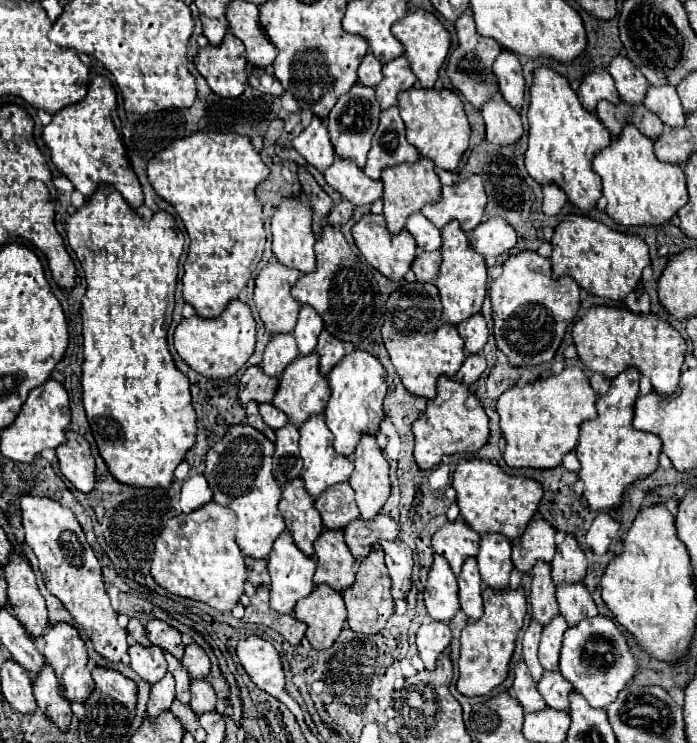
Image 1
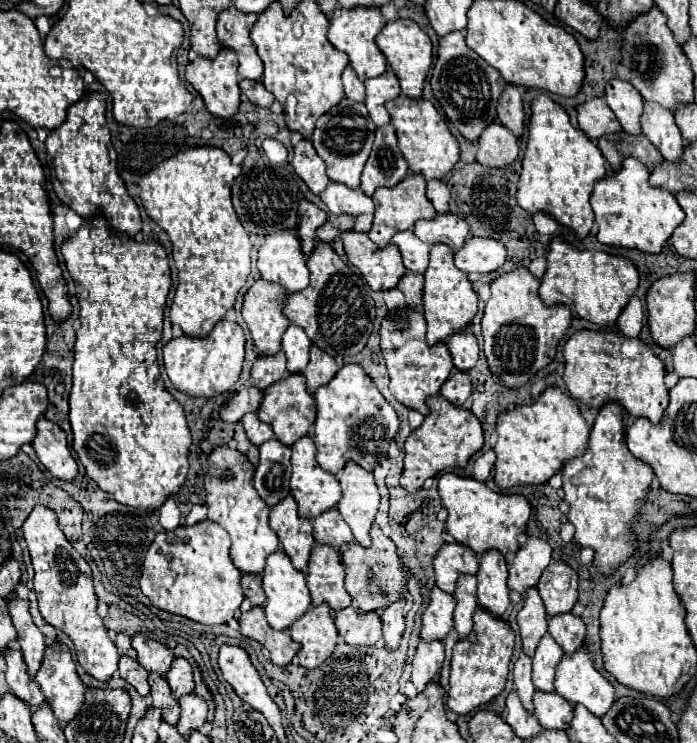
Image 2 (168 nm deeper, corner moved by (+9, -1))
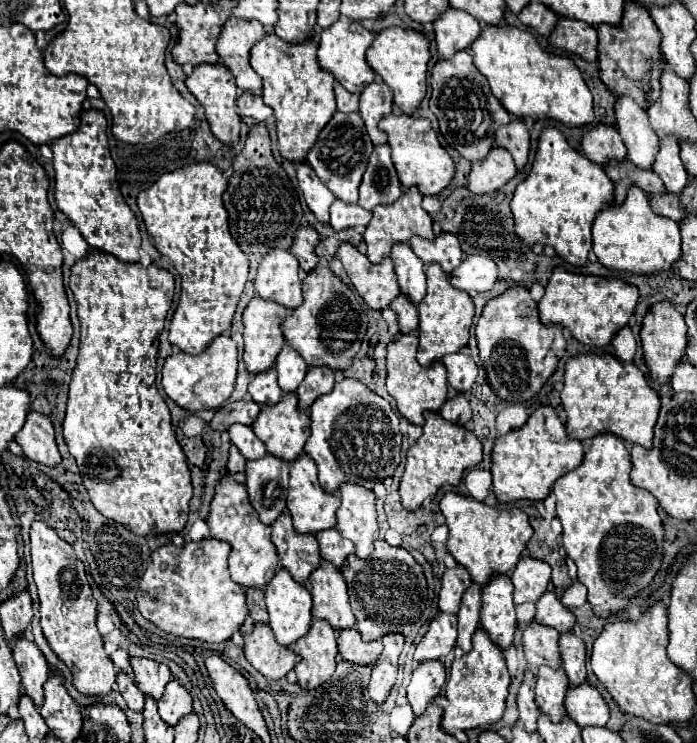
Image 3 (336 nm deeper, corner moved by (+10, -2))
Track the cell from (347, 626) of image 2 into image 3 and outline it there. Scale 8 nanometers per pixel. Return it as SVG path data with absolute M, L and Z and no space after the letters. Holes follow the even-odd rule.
M339 629L337 643L341 657L359 665L373 665L383 649L381 641L363 641L355 629Z

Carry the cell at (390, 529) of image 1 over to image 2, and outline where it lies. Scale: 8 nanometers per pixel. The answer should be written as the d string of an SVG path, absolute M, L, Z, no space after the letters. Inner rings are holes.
M372 526L370 536L372 536L370 548L362 548L360 544L346 544L340 548L342 564L346 570L346 590L352 596L352 606L362 614L382 612L386 610L386 606L390 606L390 602L398 598L404 598L404 600L408 598L404 594L408 592L406 582L410 572L402 564L394 542L378 526Z

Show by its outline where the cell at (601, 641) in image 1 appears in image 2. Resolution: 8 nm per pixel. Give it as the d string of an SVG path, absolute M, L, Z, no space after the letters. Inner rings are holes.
M580 648L574 656L564 656L556 672L556 692L570 704L586 706L594 716L602 718L612 702L612 684L594 668L586 648Z

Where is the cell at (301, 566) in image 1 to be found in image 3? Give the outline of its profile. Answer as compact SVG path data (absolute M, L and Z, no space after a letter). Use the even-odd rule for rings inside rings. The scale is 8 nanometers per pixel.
M279 569L265 587L269 627L277 643L291 647L311 625L311 595L305 585L295 583L289 571Z

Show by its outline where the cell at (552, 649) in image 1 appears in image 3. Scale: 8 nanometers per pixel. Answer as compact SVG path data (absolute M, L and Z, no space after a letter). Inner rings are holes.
M549 665L539 667L535 703L553 721L557 721L557 719L561 719L561 715L565 715L563 697L565 697L567 687L569 687L569 679L563 669L551 669Z

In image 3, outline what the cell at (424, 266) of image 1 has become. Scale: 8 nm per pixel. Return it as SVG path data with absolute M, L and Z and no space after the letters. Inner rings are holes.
M405 293L397 295L397 299L393 299L393 303L389 307L397 313L401 331L417 331L417 327L419 327L419 313L417 313L415 303Z

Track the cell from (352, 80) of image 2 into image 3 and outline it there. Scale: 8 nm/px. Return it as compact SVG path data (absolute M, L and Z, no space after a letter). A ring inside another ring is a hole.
M335 83L335 97L337 97L337 109L339 111L357 111L359 109L359 93L351 93L345 91L345 87L341 87L341 83Z

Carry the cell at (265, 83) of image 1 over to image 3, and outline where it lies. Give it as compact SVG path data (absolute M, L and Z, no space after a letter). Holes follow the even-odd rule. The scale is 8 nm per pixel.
M249 91L241 93L241 97L237 99L237 105L239 105L241 115L253 117L255 121L265 121L267 117L273 115L273 111L263 103L263 97L255 95L255 93L249 93Z

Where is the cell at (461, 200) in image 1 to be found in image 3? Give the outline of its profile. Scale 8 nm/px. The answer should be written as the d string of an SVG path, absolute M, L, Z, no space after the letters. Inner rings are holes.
M443 231L435 239L423 239L419 235L413 235L409 245L415 251L415 255L425 261L425 265L441 263L441 267L443 267L443 271L447 271L447 275L463 261L463 251L459 247L459 239L447 231Z

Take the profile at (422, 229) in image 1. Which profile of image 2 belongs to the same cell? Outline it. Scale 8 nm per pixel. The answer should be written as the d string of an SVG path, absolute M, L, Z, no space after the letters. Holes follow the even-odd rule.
M412 230L398 232L398 234L392 238L392 244L398 246L406 270L410 270L410 272L414 272L414 274L424 274L424 272L426 272L430 246L424 244L422 240L418 240Z

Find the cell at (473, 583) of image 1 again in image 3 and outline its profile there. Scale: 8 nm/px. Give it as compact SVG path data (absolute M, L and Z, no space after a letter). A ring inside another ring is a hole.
M471 583L471 587L463 593L461 607L459 607L459 637L457 645L467 653L471 649L471 637L479 627L479 609L481 609L481 587Z

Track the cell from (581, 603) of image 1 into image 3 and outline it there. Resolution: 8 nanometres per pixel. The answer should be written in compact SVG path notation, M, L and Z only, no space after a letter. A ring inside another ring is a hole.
M561 633L559 637L559 649L561 649L561 661L563 669L567 671L569 685L579 685L587 679L585 673L585 643L579 635L575 633Z

